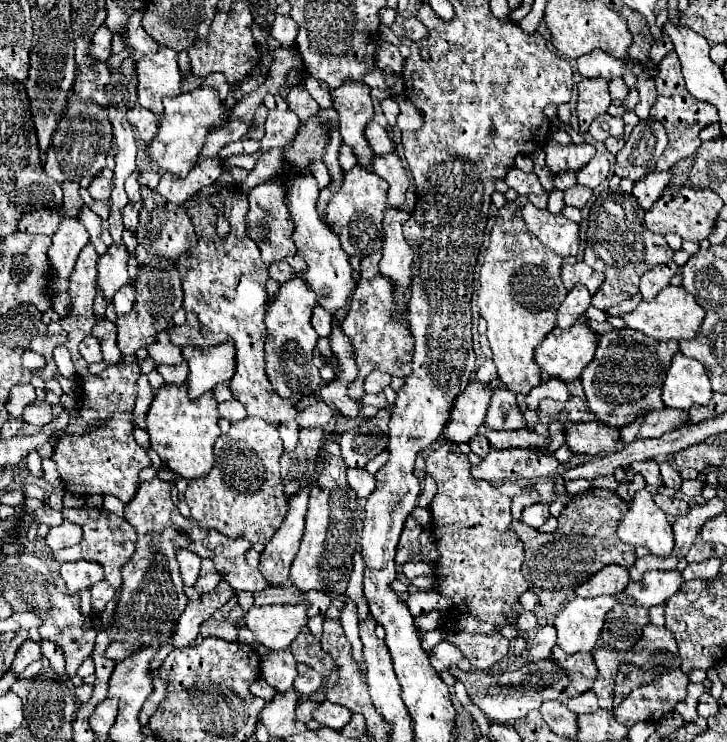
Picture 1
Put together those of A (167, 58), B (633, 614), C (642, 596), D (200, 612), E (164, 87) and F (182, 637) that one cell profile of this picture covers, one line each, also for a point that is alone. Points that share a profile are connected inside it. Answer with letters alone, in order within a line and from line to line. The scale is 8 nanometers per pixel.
A E
B
C
D F

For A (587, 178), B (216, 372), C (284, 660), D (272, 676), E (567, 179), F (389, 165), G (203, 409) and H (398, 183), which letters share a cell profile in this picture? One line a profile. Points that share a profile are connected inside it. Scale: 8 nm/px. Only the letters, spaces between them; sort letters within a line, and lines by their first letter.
A
B
C D
E
F H
G

